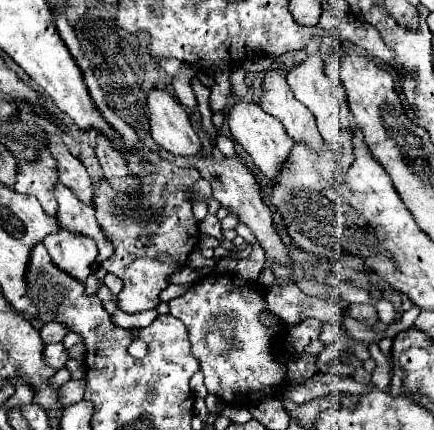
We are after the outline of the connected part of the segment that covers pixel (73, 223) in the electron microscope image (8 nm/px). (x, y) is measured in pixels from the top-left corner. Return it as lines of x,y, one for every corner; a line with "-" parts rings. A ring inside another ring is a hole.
56,183
56,201
58,201
58,221
62,227
74,231
74,233
82,233
88,235
96,241
98,247
98,257
96,261
104,261
112,255
114,247
112,243
104,237
96,217
94,217
94,207
80,203
80,199
76,199
74,191
68,191
68,187
64,187
62,183

